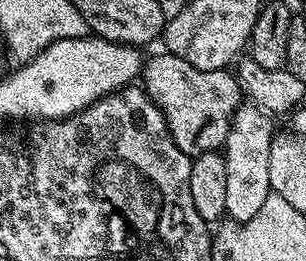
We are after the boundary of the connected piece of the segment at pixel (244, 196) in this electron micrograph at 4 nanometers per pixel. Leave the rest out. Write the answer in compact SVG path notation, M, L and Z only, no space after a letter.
M242 104L233 113L233 122L225 137L223 153L227 164L227 208L226 215L232 221L243 223L251 220L263 200L270 194L271 172L267 172L267 163L271 160L271 144L275 137L274 119L259 106Z

